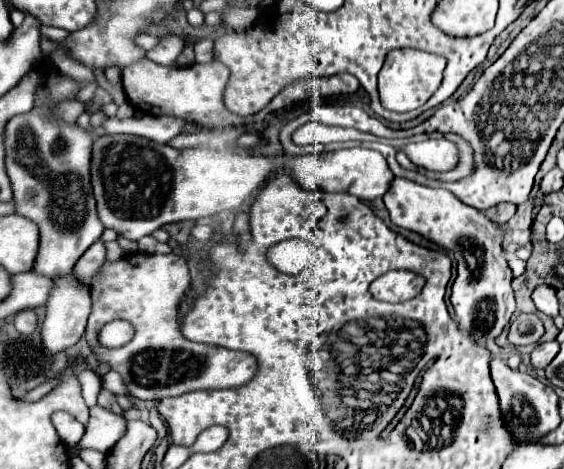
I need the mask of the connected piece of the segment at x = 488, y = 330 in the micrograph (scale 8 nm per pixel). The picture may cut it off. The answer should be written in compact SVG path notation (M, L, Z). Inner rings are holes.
M393 178L391 190L385 194L385 206L391 214L391 222L415 230L421 236L439 242L449 242L449 252L457 258L459 274L453 282L451 304L459 322L459 328L465 330L471 338L497 338L501 330L509 324L511 314L515 312L515 298L511 288L511 268L503 258L501 240L503 230L497 228L483 212L463 204L449 190L427 188L407 178ZM509 306L509 318L507 318Z

